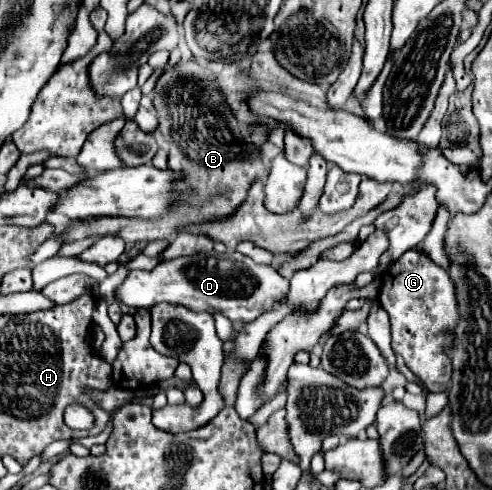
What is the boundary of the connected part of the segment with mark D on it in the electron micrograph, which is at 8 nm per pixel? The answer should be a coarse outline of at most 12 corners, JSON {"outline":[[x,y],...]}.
{"outline":[[203,252],[133,270],[129,308],[159,302],[249,324],[289,280],[239,252]]}

